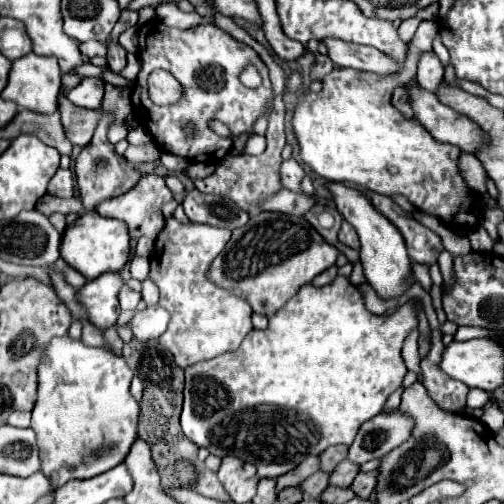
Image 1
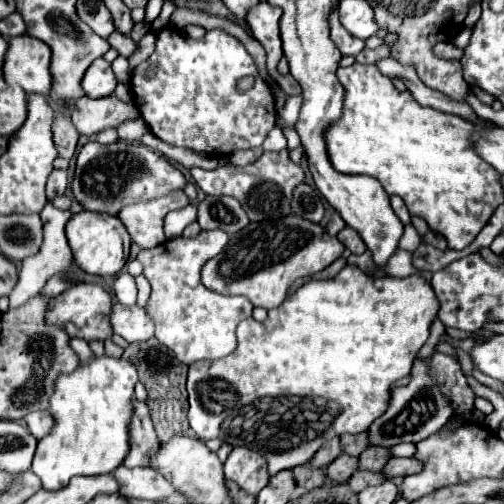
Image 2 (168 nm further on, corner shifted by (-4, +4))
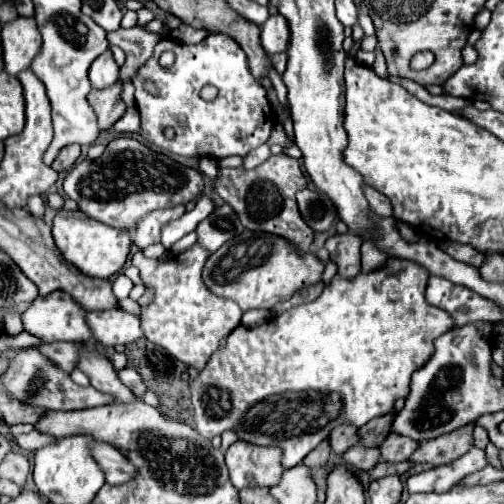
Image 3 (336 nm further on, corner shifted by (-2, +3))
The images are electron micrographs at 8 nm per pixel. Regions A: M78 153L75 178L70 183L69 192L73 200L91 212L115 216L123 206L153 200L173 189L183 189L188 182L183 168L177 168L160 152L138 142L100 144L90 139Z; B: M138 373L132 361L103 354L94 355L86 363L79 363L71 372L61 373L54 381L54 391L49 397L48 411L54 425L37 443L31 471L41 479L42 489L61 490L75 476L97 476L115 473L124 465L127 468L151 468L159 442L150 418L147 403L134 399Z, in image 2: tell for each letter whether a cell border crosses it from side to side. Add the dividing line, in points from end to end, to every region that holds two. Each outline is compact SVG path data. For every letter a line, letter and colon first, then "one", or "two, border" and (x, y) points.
A: one
B: two, border (134, 399), (131, 425), (128, 430), (129, 449), (124, 458), (124, 464)

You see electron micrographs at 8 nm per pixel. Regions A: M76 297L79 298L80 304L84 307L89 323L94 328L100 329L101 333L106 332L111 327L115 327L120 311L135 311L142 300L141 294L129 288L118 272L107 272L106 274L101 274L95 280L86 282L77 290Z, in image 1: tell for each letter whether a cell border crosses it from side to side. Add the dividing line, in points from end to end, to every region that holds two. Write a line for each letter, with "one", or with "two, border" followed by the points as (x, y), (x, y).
A: two, border (123, 282), (116, 296), (120, 310)

